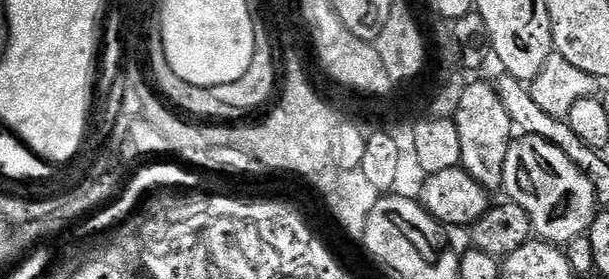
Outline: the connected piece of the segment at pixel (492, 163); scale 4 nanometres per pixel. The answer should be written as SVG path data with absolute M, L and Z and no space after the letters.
M469 81L462 100L458 103L454 121L462 143L460 166L470 176L474 176L474 180L478 180L484 190L499 191L504 184L504 165L508 149L514 141L514 127L509 113L502 106L495 85L491 81Z

